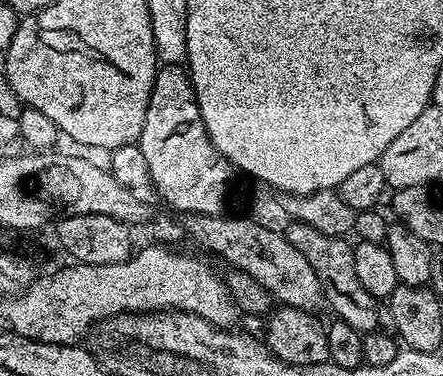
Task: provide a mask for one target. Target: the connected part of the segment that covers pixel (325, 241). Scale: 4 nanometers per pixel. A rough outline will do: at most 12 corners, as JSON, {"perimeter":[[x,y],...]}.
{"perimeter":[[300,221],[287,240],[305,255],[336,318],[378,328],[381,305],[357,279],[352,242]]}

